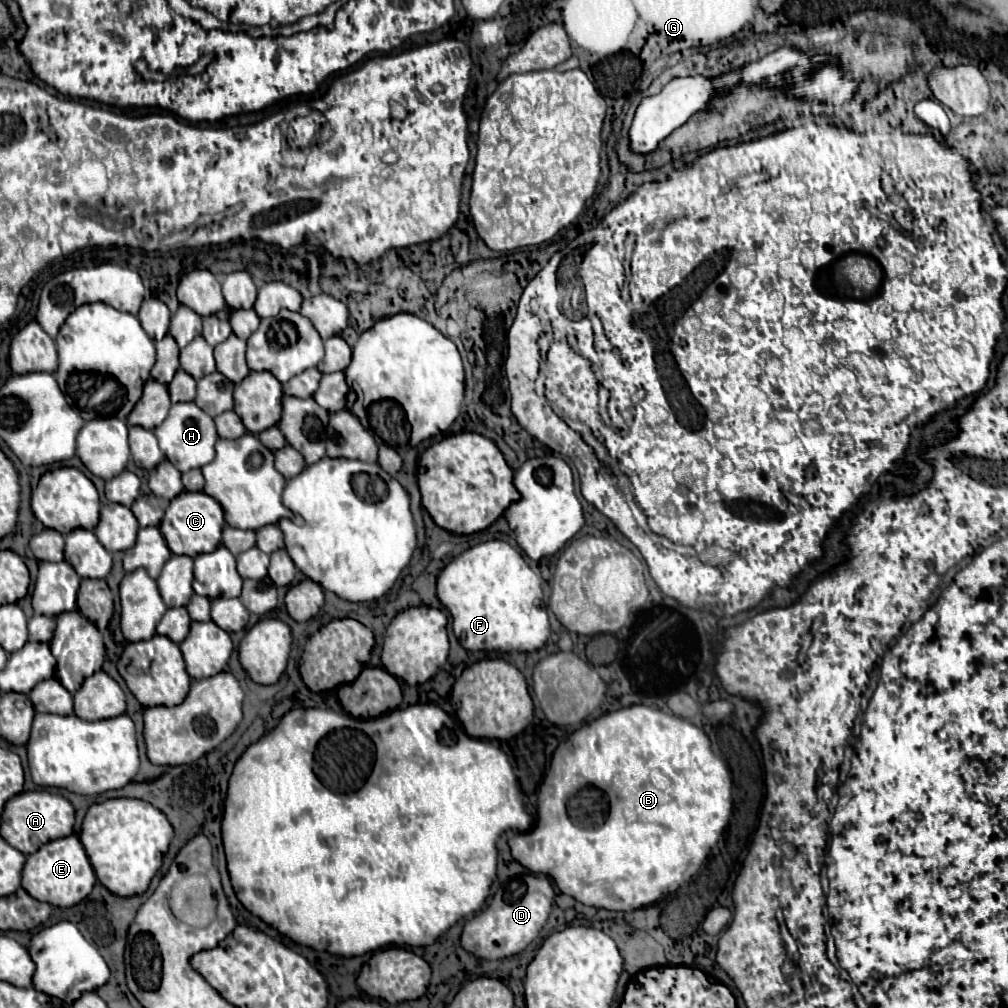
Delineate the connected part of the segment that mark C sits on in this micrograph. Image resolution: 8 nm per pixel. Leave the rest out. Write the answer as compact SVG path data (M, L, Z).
M182 492L170 500L166 516L160 524L160 532L164 534L166 544L174 554L184 554L194 558L204 552L214 552L220 546L224 524L226 522L222 506L212 496L206 496L204 492Z

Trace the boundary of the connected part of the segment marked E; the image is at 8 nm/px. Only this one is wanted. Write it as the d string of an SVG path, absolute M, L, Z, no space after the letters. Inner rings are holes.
M66 836L44 844L26 858L26 866L22 870L22 888L36 900L60 908L70 908L84 900L92 892L94 884L96 874L78 836Z

